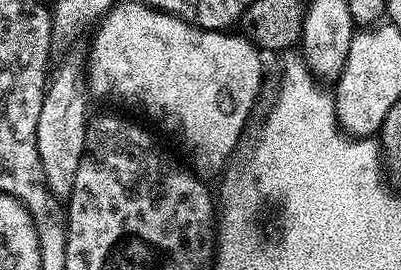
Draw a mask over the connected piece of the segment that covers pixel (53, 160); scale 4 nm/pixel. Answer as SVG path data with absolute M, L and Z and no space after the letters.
M63 64L56 72L54 69L43 94L41 114L37 118L35 145L41 158L45 183L56 198L70 197L75 185L77 166L83 157L87 137L87 90L89 92L84 65L82 68L79 64Z

